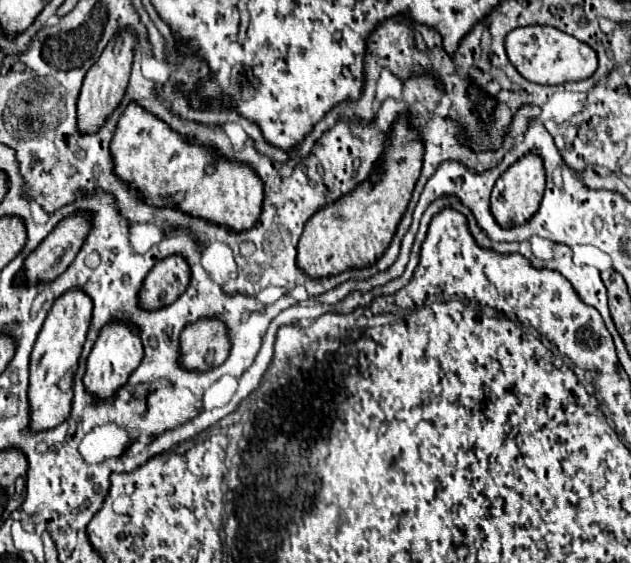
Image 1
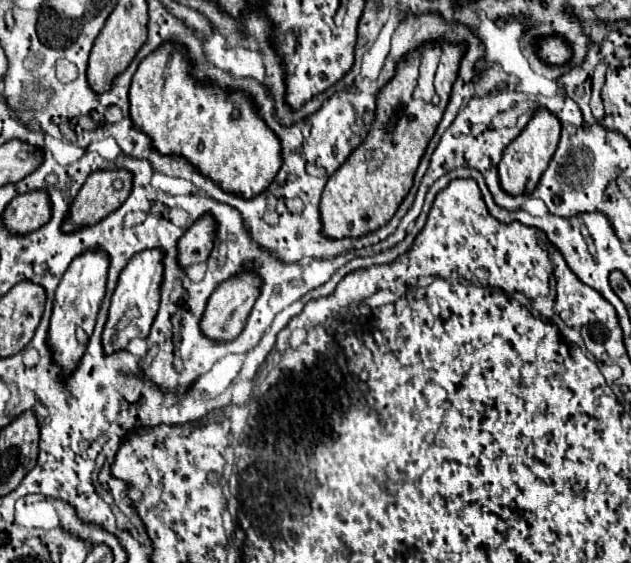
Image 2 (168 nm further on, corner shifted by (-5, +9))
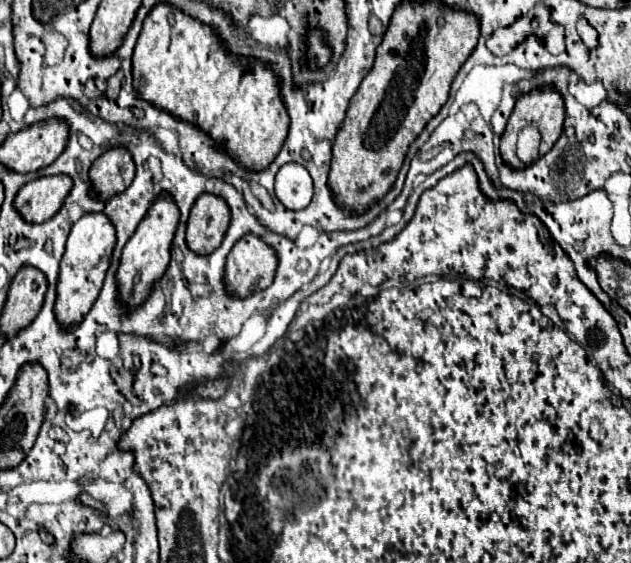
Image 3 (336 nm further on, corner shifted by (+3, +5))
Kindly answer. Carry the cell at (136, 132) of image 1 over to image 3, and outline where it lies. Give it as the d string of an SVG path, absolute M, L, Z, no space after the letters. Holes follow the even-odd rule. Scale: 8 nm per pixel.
M158 4L146 16L134 48L132 86L152 106L176 114L182 122L196 124L218 150L236 158L244 170L260 172L278 156L290 120L282 106L278 76L260 62L248 64L256 68L242 64L248 62L230 56L208 26L168 4Z

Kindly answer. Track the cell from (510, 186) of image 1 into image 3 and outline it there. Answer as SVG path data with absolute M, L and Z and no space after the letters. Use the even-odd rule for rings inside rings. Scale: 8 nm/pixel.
M544 88L544 90L520 96L516 106L514 106L514 112L512 112L512 116L508 120L506 132L500 138L500 156L502 156L502 162L512 166L514 170L520 168L520 160L516 156L516 136L518 136L518 132L524 126L532 126L532 128L536 128L540 132L540 156L544 156L554 146L554 142L560 138L562 122L564 122L564 100L562 100L562 96L554 88Z

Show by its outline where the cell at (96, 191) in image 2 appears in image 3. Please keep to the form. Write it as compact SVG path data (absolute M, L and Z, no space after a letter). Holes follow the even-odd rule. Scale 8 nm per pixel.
M112 148L104 152L90 168L92 194L96 198L112 198L112 194L124 192L134 178L134 162L126 148Z

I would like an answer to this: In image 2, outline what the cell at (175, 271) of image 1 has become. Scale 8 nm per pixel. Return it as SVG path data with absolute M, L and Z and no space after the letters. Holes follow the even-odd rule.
M210 214L200 216L180 238L178 242L178 258L180 266L188 268L196 262L206 262L216 238L216 220Z

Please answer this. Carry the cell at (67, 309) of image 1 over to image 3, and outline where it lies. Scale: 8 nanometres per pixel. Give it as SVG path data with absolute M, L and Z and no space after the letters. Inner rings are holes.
M84 214L72 226L72 232L66 242L66 252L60 262L60 276L56 284L56 306L54 306L56 320L64 330L78 326L80 318L84 318L84 314L88 314L88 310L94 306L106 270L110 266L114 244L116 244L116 232L104 214Z

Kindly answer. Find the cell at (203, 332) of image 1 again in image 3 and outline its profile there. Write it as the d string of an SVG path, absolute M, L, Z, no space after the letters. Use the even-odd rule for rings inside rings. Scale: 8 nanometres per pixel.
M248 234L230 250L224 266L224 286L240 298L256 294L272 284L276 272L276 254L260 238Z

